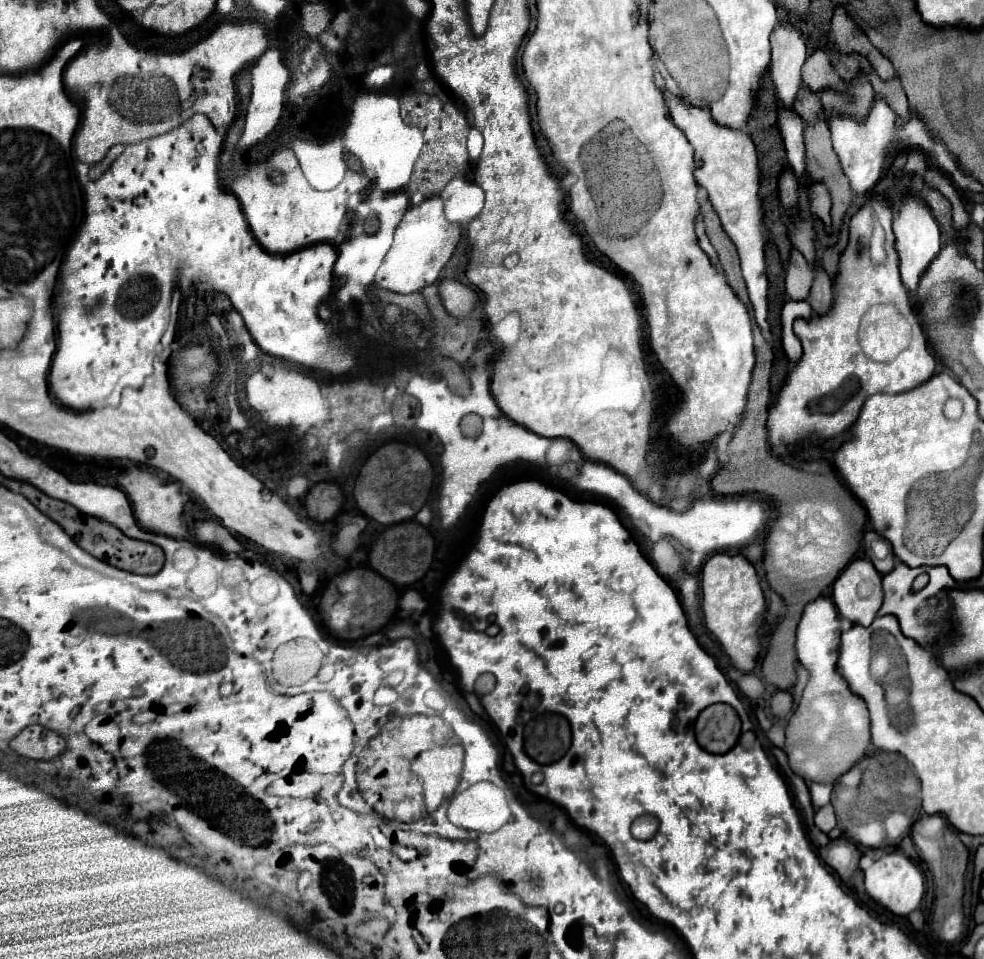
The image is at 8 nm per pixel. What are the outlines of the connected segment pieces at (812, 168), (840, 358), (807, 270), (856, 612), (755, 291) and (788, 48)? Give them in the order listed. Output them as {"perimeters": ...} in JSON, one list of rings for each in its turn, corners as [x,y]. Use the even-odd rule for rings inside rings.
{"perimeters":[[[[824,121],[816,125],[806,125],[806,163],[812,177],[822,181],[832,195],[832,217],[836,221],[836,231],[842,227],[846,211],[852,207],[854,191],[850,181],[838,163],[838,155],[830,143],[830,131]]],[[[876,197],[872,201],[868,201],[850,221],[850,241],[848,241],[848,247],[840,259],[840,275],[838,275],[838,281],[836,281],[836,293],[834,293],[834,307],[830,311],[830,315],[824,315],[824,317],[812,317],[812,321],[804,321],[804,319],[798,319],[794,323],[794,329],[796,329],[796,335],[800,337],[802,341],[802,349],[804,349],[804,355],[800,359],[798,365],[790,367],[790,373],[788,373],[788,379],[778,395],[778,401],[774,407],[770,407],[768,411],[768,431],[770,431],[770,445],[774,449],[778,447],[788,447],[788,445],[794,445],[798,441],[804,441],[804,439],[830,439],[830,437],[836,437],[840,433],[844,433],[860,415],[860,409],[866,401],[866,397],[874,395],[874,393],[904,393],[904,391],[910,391],[922,383],[926,383],[926,379],[930,379],[934,373],[936,373],[936,357],[928,351],[928,345],[926,345],[926,335],[922,331],[922,325],[912,309],[912,303],[908,299],[908,289],[904,287],[904,283],[900,281],[900,271],[898,271],[898,257],[896,257],[896,251],[894,251],[894,233],[892,233],[892,211],[888,207],[888,203],[884,201],[884,197]],[[874,223],[880,223],[882,229],[886,231],[886,237],[890,237],[890,259],[886,259],[886,265],[874,265],[872,259],[870,259],[870,253],[868,253],[868,243],[870,243],[870,237],[872,237],[872,227]],[[878,303],[890,303],[890,305],[896,305],[898,307],[898,313],[900,315],[906,315],[906,319],[910,319],[910,327],[912,327],[912,339],[910,339],[910,345],[896,357],[892,359],[890,363],[874,363],[870,361],[860,343],[858,343],[858,327],[860,327],[860,321],[862,321],[862,315],[878,305]]],[[[794,249],[786,269],[786,295],[792,301],[806,301],[812,281],[814,281],[814,269],[806,263],[802,253]]],[[[854,559],[834,581],[832,599],[840,617],[868,627],[882,607],[882,577],[868,559]]],[[[680,99],[666,101],[670,115],[674,123],[686,133],[688,143],[694,147],[694,177],[700,187],[706,189],[708,199],[716,213],[720,215],[722,227],[728,233],[728,237],[738,247],[738,255],[742,261],[742,273],[748,285],[750,303],[754,307],[754,317],[758,327],[768,333],[768,277],[766,277],[766,233],[762,225],[762,197],[758,195],[760,189],[760,167],[758,167],[758,153],[748,137],[746,131],[728,129],[712,121],[710,113],[706,109],[688,107]]],[[[778,23],[772,33],[772,81],[786,109],[794,109],[796,95],[802,87],[800,69],[806,61],[806,45],[788,23]]]]}

